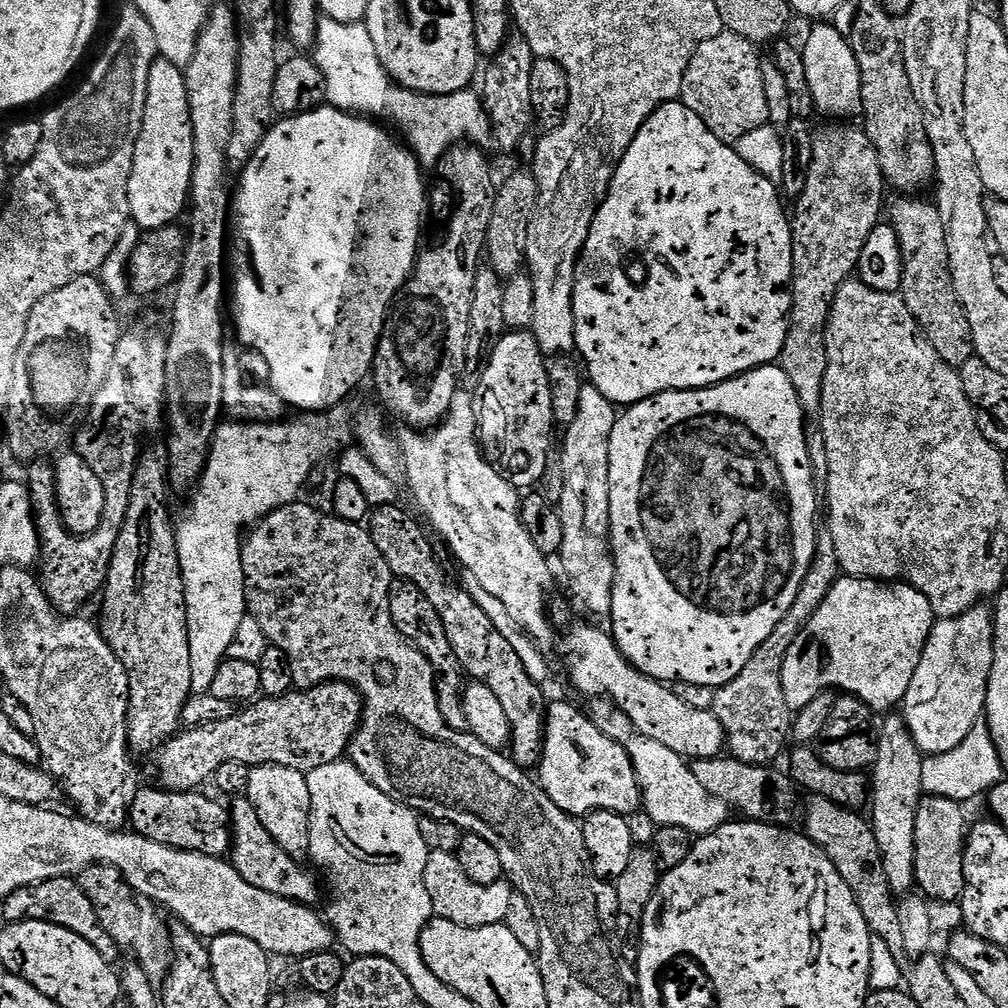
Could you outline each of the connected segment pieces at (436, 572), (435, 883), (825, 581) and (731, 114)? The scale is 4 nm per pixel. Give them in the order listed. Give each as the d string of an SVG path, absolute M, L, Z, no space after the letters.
M394 503L380 504L371 509L366 527L374 538L374 546L378 546L382 558L386 558L386 566L390 566L393 577L418 586L418 590L426 594L430 606L438 610L442 626L446 626L446 638L450 638L450 646L454 646L454 654L458 654L458 662L465 673L475 683L490 686L502 710L506 710L506 718L510 718L512 761L525 770L535 769L544 753L545 689L536 684L530 674L526 674L526 666L518 662L514 646L510 646L510 642L506 642L506 638L498 634L494 622L490 622L490 617L486 615L486 610L482 610L482 606L474 602L471 591L467 587L455 588L448 581L448 576L428 541L429 533L425 525L415 515L412 517L406 509L400 507L399 503Z
M429 851L424 877L433 913L439 919L471 928L504 923L506 909L510 907L510 894L514 891L507 879L501 878L493 884L479 884L471 880L466 870L462 870L453 853L433 851Z
M826 530L821 531L816 538L816 553L810 570L786 618L778 622L774 632L752 655L750 662L742 666L736 677L715 689L710 711L718 718L718 722L722 722L726 748L731 759L768 766L776 762L772 760L779 758L784 743L789 743L794 713L786 706L786 694L782 694L783 656L796 635L803 630L804 624L816 613L818 606L822 606L826 594L830 594L834 582L840 579L841 575L838 554L834 550L834 538Z
M722 31L718 38L710 38L710 42L702 42L698 50L694 50L694 58L690 58L690 66L686 66L686 78L682 78L682 90L679 103L685 104L720 140L734 142L742 138L742 134L750 134L750 130L758 130L758 126L769 123L766 106L766 90L762 86L762 56L759 56L757 45L746 38L730 31Z

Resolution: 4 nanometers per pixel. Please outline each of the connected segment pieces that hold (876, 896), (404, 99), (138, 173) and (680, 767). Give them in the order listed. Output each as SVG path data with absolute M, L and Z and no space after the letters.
M812 796L804 808L805 836L824 851L832 865L842 874L842 882L850 886L854 898L858 902L858 910L862 910L862 918L866 918L866 926L875 939L886 942L890 946L890 954L901 962L909 959L908 951L902 946L902 925L898 919L898 900L894 895L890 882L886 882L886 870L882 866L882 854L878 850L878 842L874 838L874 830L867 819L860 817L859 811L843 808L821 796Z
M321 19L316 25L314 59L322 70L322 78L326 78L326 101L331 107L343 112L375 118L389 125L396 124L395 131L403 137L407 147L415 152L421 165L435 166L451 148L455 148L458 144L471 142L477 146L484 146L489 143L489 121L484 115L480 97L475 91L456 92L451 98L429 98L421 92L401 88L386 74L386 70L380 65L379 58L376 57L376 51L371 46L366 46L366 29L363 23L343 24L337 20Z
M158 58L150 66L144 113L140 116L136 133L134 162L128 183L131 223L137 224L140 230L177 223L190 204L193 166L194 134L188 113L184 69Z
M596 702L590 708L590 715L593 723L606 738L610 738L616 744L626 750L634 766L634 774L638 778L640 787L640 799L643 811L654 818L657 826L664 825L682 827L691 833L693 837L709 836L714 830L718 830L723 824L729 823L730 809L724 805L710 790L698 786L698 778L694 778L689 761L683 756L674 754L666 746L646 738L637 732L634 722L622 714L616 705L611 702Z

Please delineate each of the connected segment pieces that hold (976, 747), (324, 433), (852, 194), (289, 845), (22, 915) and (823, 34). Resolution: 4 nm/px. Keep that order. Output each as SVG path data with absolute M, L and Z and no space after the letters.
M981 722L954 746L954 750L946 750L937 756L924 756L922 766L922 786L930 796L941 796L951 800L967 802L975 796L983 797L991 788L1005 779L1006 769L1002 766L1000 755L994 746L994 738L990 734L987 723Z
M342 403L329 408L326 414L313 419L316 421L312 425L288 424L289 422L224 422L217 427L208 453L208 463L204 465L204 473L197 483L198 490L192 496L188 520L181 524L179 521L176 533L176 549L186 598L193 693L211 693L214 674L218 674L220 665L230 650L230 642L234 642L234 633L242 618L247 615L245 574L241 562L244 534L242 526L255 525L273 510L293 503L312 472L308 465L312 456L316 460L324 460L328 456L328 444L335 450L340 450L345 447L346 442L353 439L354 412L348 407L347 403Z
M824 122L820 129L812 133L813 157L806 184L799 197L794 200L796 209L791 209L792 226L792 305L788 311L788 329L786 342L780 351L778 366L790 378L790 386L794 386L794 394L798 394L798 402L804 415L804 438L806 450L810 454L812 479L817 482L827 481L828 459L826 458L826 438L822 438L820 429L820 411L822 410L822 386L826 378L826 326L836 291L847 280L853 279L858 258L862 254L862 246L866 246L866 238L870 238L870 230L881 223L880 207L884 204L884 188L886 181L882 174L882 166L878 162L878 150L870 142L863 127L852 125L852 122Z
M257 764L252 768L246 798L258 814L258 822L266 826L266 834L286 850L286 854L300 858L310 846L310 786L308 777L298 770L273 764Z
M59 876L53 880L43 880L37 884L22 886L3 900L2 908L4 908L5 921L8 922L45 920L62 926L66 930L74 930L74 934L86 938L86 942L90 942L94 946L94 950L98 950L98 954L102 954L102 958L106 958L106 962L110 965L115 965L116 959L122 956L122 950L114 942L114 938L110 938L110 934L106 934L106 926L102 926L102 922L98 922L98 914L94 910L94 906L90 906L90 898L86 898L86 894L82 894L80 885L75 879Z
M816 22L802 43L806 78L810 84L811 98L815 111L832 120L846 120L863 111L861 102L861 71L854 58L849 37L844 36L832 22Z

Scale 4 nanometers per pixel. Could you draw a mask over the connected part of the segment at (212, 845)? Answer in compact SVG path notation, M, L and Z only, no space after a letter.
M159 786L140 788L137 792L135 789L128 806L131 831L183 852L227 857L232 846L229 809L202 793L200 790L169 792Z

